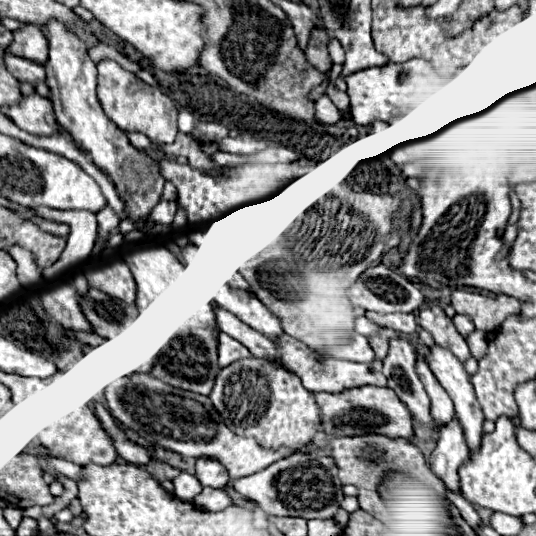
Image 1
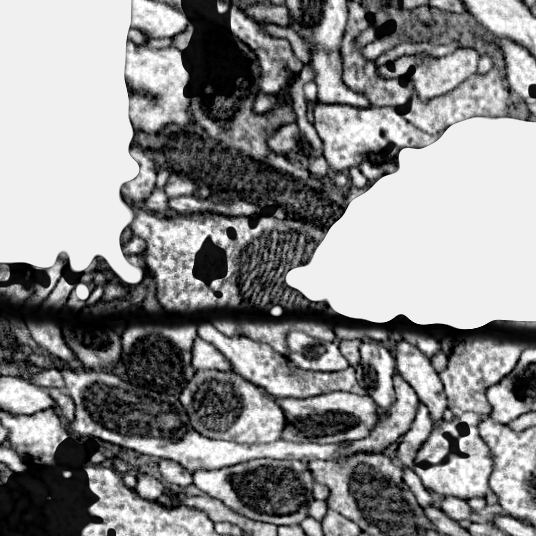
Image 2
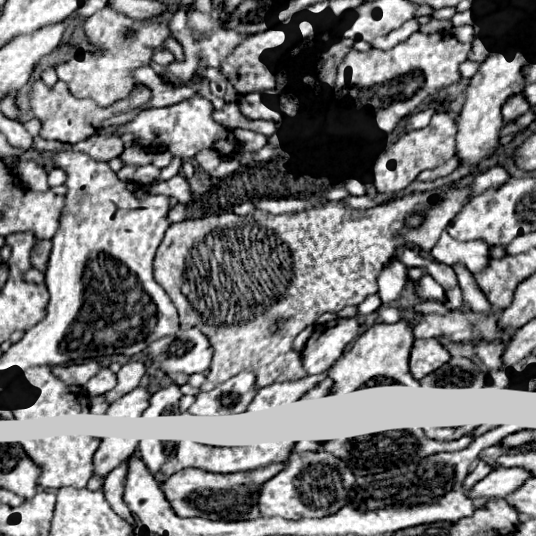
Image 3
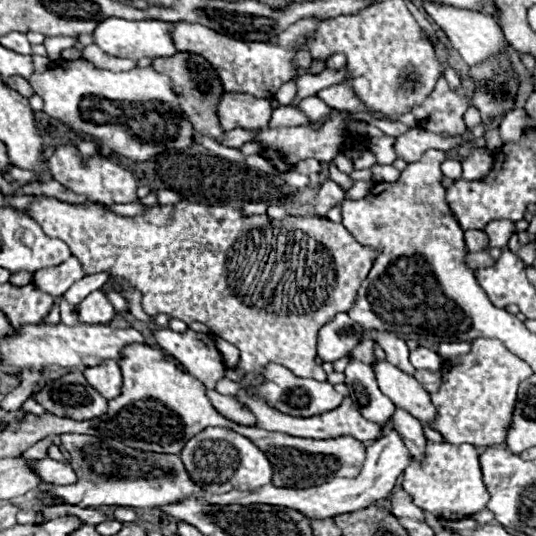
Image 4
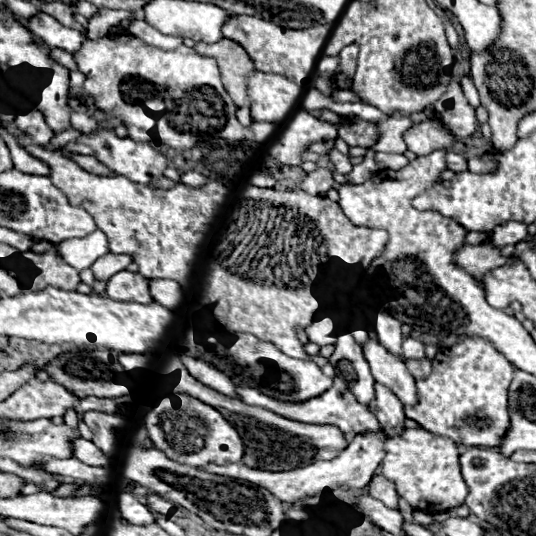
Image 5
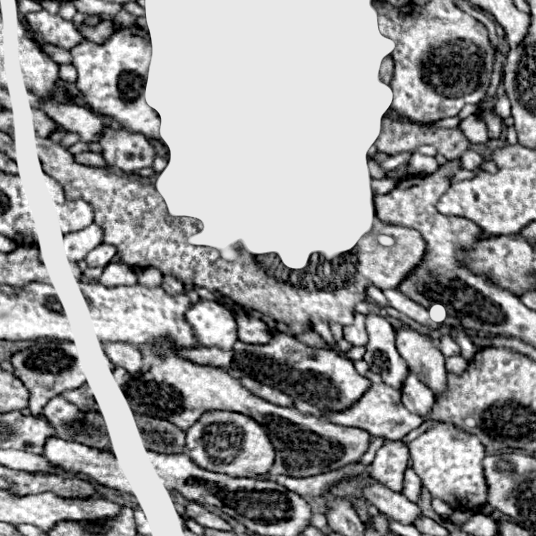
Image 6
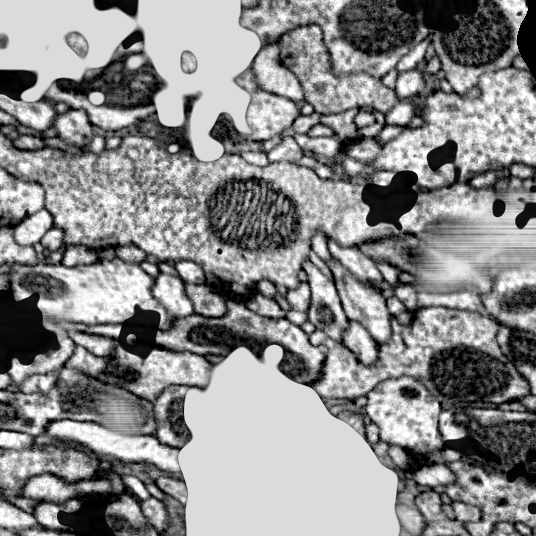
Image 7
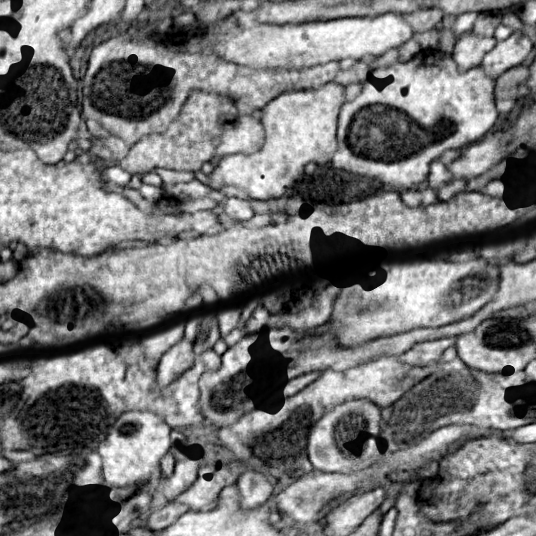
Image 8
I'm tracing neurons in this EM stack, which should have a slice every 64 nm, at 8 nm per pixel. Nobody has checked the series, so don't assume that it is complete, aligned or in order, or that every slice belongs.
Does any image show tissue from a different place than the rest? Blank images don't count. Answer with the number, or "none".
none

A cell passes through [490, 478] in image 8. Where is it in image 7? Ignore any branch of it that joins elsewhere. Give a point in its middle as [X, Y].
[9, 469]

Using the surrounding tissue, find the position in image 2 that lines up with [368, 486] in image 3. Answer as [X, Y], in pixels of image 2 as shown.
[167, 411]

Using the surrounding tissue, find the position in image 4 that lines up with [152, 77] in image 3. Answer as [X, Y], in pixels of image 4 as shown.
[350, 73]

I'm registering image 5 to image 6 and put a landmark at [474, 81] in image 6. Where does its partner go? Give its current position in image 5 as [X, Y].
[439, 79]

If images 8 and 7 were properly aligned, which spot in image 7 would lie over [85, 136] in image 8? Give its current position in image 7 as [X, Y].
[426, 66]

